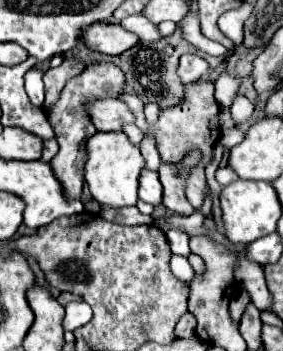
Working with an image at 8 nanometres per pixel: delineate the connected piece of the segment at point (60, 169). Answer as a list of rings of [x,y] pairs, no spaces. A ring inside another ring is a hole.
[[[97,62],[91,64],[83,70],[83,74],[71,78],[65,86],[65,90],[61,92],[59,102],[55,102],[55,106],[49,112],[49,122],[55,130],[57,136],[57,144],[59,144],[59,154],[51,160],[51,170],[55,174],[55,178],[59,178],[63,192],[67,194],[67,198],[79,198],[81,190],[83,190],[83,166],[87,160],[87,152],[85,152],[85,140],[89,136],[93,136],[97,130],[87,114],[87,104],[99,98],[119,98],[125,92],[125,78],[123,72],[113,64],[113,62]]]

